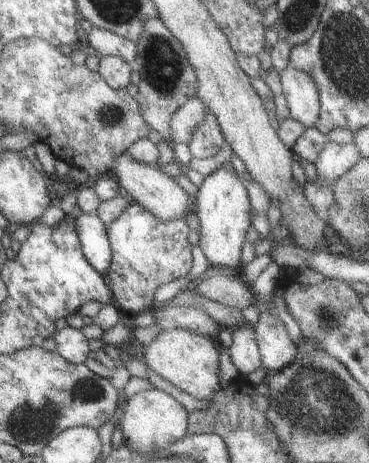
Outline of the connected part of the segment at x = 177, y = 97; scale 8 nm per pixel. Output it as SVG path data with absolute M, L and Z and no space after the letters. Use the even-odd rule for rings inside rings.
M147 17L143 21L141 35L136 42L136 55L132 64L139 74L137 95L134 99L139 103L141 116L149 129L155 130L161 141L173 148L169 133L169 121L173 113L195 95L197 77L193 67L187 61L185 51L179 41L171 35L167 27L157 17Z

